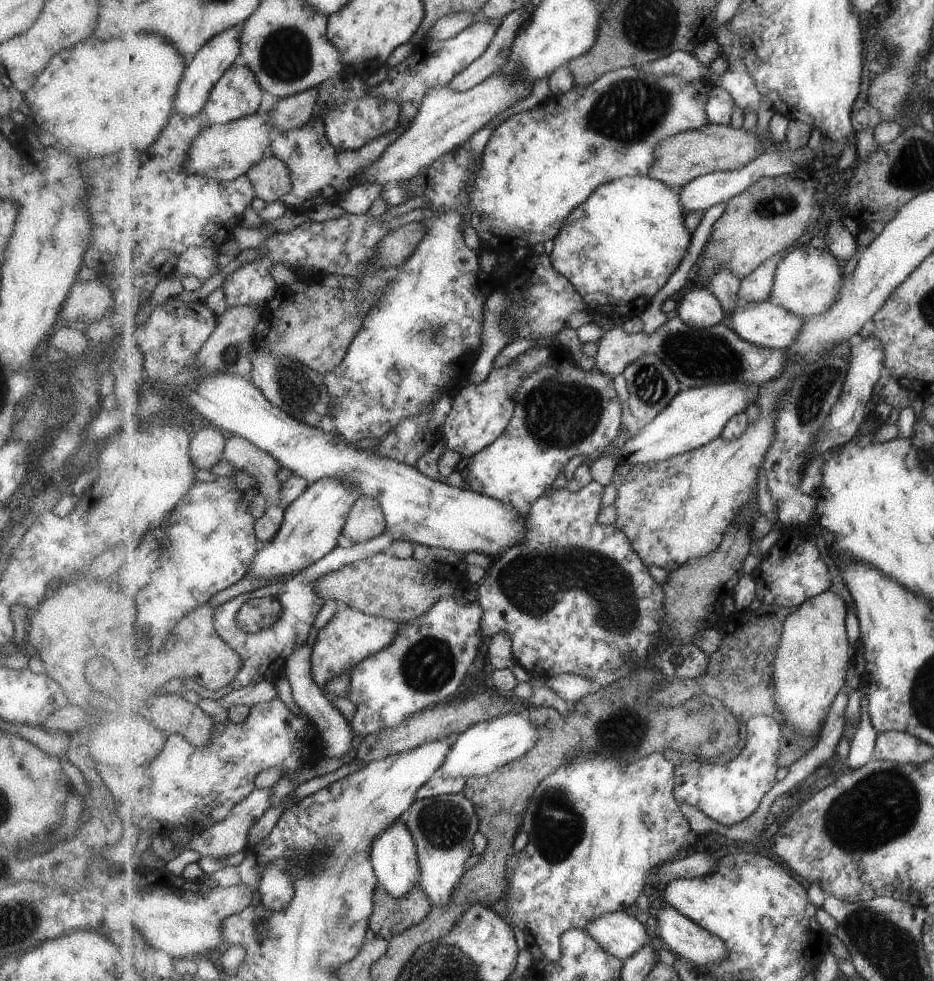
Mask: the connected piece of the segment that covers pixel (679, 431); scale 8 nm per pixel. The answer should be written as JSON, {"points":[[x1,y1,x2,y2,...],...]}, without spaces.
{"points":[[731,381,723,384,706,385,705,387,691,387,687,391,679,391,677,396,669,403,669,406,657,418,643,428,633,438,629,438,619,449,618,466,625,463,651,464,661,463,684,452,692,451,709,444,712,440,722,436,727,423,737,415,745,412,749,404,757,404,758,396,762,388,759,385,751,385,743,381]]}

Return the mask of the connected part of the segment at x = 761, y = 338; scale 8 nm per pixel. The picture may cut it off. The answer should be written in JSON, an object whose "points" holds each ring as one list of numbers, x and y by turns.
{"points":[[740,300,734,313,729,315,729,326,751,344,773,350,787,350,795,345,805,326,805,319,775,302,745,302]]}

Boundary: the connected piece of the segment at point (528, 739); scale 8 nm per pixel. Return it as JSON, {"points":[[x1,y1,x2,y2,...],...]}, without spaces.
{"points":[[509,713,507,716,473,725,462,732,452,744,452,750,440,769,448,777,453,778,464,776,471,779,489,776,498,768,524,757,535,746,537,739,540,739,540,729,528,714]]}

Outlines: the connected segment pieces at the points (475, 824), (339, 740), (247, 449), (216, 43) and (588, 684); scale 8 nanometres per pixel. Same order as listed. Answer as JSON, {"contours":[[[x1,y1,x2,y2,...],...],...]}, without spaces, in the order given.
{"contours":[[[463,792,439,795,417,800,401,818,407,821,416,837,421,867,420,886,429,895,433,905,440,907,451,904,456,888,468,871,465,862,473,854,473,836,480,830,480,817,475,803]],[[305,643,300,646,297,651,288,658,286,664,286,676,291,684,292,698,302,708,303,712,309,716,317,724,317,728,321,732,320,739,320,754,333,757,343,758,346,752,351,750,353,738,355,734,353,727,349,726,347,718,341,714,339,708,336,708,330,701,327,695,324,695,322,686,314,679,312,671,312,654,313,649]],[[234,435,226,440,224,458,239,471,248,472,259,482,258,488,267,502,282,498,284,482,279,480,282,464,262,448,246,438]],[[237,26,221,34,214,36,199,52,196,57,186,66,183,80,178,88,177,98,174,104,174,114,181,115,186,119,192,118,199,111,203,111,208,103,210,94,215,84,221,77,241,60,242,54,242,28]],[[571,673,560,674,554,677,543,678,544,684,553,689,566,701,580,701,583,697,596,693,601,689,599,683,588,678,572,675]]]}

